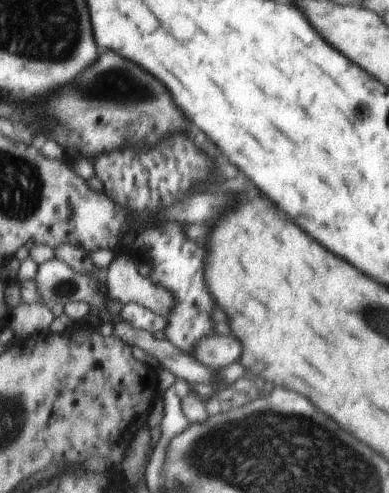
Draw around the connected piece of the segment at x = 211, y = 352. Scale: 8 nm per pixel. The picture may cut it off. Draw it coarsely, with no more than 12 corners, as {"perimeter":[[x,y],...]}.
{"perimeter":[[231,335],[199,338],[190,353],[219,370],[237,361],[241,345]]}

